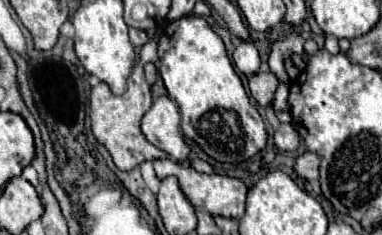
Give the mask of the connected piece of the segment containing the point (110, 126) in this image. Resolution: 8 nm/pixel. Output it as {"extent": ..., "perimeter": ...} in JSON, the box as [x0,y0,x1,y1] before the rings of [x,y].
{"extent":[91,66,167,170],"perimeter":[[[135,66],[133,74],[129,78],[129,88],[121,96],[113,96],[107,84],[99,84],[91,88],[91,124],[93,124],[93,134],[95,138],[111,152],[111,158],[119,170],[133,170],[145,160],[157,160],[157,158],[167,158],[163,150],[153,146],[141,132],[139,122],[143,114],[151,108],[151,86],[145,80],[143,66]]]}

